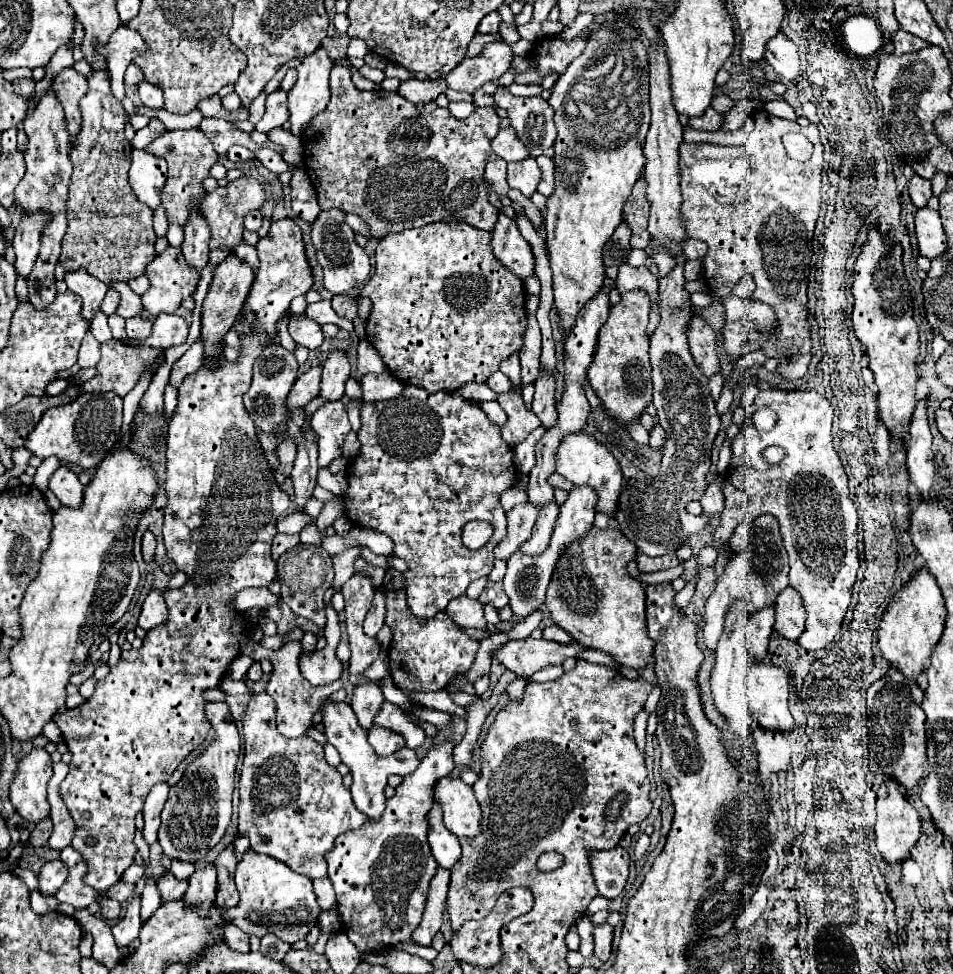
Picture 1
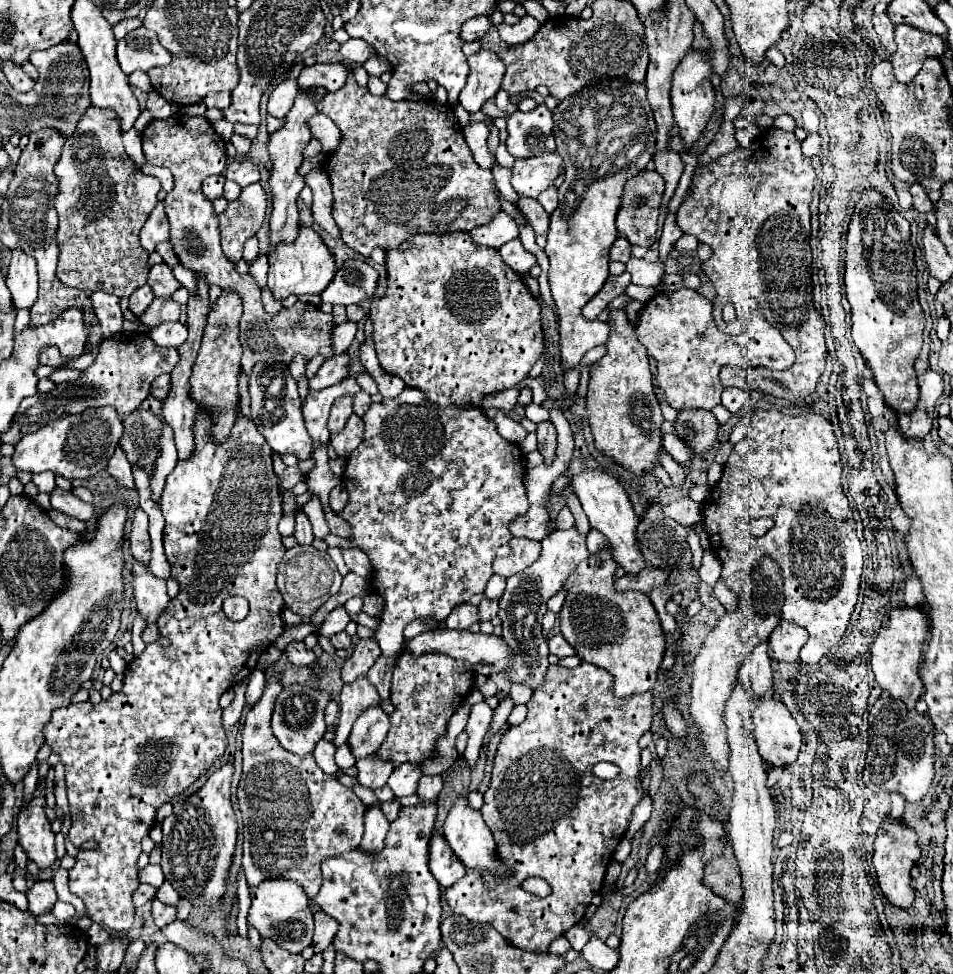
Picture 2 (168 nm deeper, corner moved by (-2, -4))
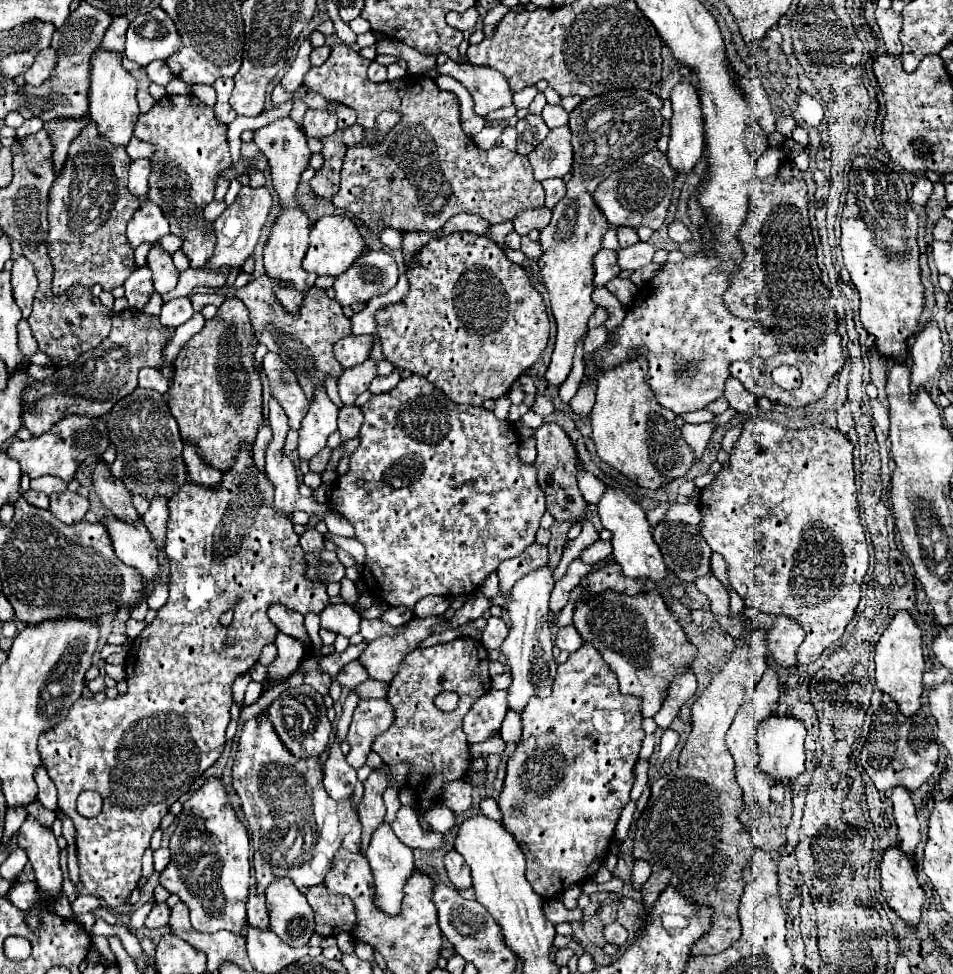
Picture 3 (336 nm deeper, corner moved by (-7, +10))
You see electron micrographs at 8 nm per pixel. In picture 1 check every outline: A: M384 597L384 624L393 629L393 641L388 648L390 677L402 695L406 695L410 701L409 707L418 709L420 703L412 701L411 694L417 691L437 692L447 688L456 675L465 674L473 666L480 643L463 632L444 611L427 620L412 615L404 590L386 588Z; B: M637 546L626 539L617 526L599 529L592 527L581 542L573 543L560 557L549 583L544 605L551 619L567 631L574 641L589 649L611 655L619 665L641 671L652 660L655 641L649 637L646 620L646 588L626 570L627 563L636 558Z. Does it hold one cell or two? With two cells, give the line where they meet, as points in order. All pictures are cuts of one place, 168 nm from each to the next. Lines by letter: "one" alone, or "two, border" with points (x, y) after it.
A: one
B: one

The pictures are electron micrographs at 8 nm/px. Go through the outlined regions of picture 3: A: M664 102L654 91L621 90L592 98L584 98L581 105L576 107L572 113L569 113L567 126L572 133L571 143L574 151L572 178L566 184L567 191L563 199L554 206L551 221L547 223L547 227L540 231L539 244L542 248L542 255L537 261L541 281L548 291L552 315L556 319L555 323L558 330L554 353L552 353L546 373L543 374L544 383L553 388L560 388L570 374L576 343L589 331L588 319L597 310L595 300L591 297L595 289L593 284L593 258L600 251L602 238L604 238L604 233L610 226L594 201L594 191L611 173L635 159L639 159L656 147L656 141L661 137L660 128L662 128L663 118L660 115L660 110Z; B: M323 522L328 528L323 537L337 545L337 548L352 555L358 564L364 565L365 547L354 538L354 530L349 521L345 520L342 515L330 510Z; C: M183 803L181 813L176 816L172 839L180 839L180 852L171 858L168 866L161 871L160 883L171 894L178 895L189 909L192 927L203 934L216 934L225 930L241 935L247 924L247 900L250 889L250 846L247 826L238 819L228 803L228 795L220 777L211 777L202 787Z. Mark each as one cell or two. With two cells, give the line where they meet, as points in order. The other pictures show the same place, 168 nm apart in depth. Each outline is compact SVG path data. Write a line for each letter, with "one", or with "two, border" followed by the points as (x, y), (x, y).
A: one
B: two, border (327, 531), (340, 535), (353, 538)
C: one

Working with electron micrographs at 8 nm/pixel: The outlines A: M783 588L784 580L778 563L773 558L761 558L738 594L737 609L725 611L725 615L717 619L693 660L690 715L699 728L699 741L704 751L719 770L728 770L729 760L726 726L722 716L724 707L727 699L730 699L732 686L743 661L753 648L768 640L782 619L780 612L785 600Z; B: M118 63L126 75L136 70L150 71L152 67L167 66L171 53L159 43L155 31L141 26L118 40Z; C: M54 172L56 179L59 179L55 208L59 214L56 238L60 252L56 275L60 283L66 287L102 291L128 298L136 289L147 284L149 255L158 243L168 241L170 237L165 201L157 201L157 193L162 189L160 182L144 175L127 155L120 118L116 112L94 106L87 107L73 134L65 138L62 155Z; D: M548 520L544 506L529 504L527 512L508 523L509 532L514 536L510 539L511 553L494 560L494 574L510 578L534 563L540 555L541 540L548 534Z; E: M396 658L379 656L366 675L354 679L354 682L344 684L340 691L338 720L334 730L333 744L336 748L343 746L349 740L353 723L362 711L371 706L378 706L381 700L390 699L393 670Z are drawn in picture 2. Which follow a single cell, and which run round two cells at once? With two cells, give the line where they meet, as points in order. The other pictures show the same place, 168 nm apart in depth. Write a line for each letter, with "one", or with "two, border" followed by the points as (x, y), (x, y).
A: one
B: one
C: two, border (158, 202), (150, 211), (138, 233), (140, 245), (149, 254)
D: two, border (514, 536), (533, 538), (540, 542)
E: two, border (366, 674), (375, 687), (382, 699)

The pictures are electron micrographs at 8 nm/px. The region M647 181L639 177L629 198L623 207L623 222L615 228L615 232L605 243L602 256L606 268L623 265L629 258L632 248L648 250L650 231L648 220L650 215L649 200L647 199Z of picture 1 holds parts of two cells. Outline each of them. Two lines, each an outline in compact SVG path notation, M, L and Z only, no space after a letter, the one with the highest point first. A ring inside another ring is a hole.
M639 177L629 198L625 200L623 207L623 221L629 225L631 231L630 244L632 248L648 250L650 231L648 231L648 220L650 215L649 200L647 199L647 181Z
M623 221L615 228L615 232L605 243L602 256L606 268L615 266L617 268L623 265L629 258L632 247L630 244L631 231L629 225Z

